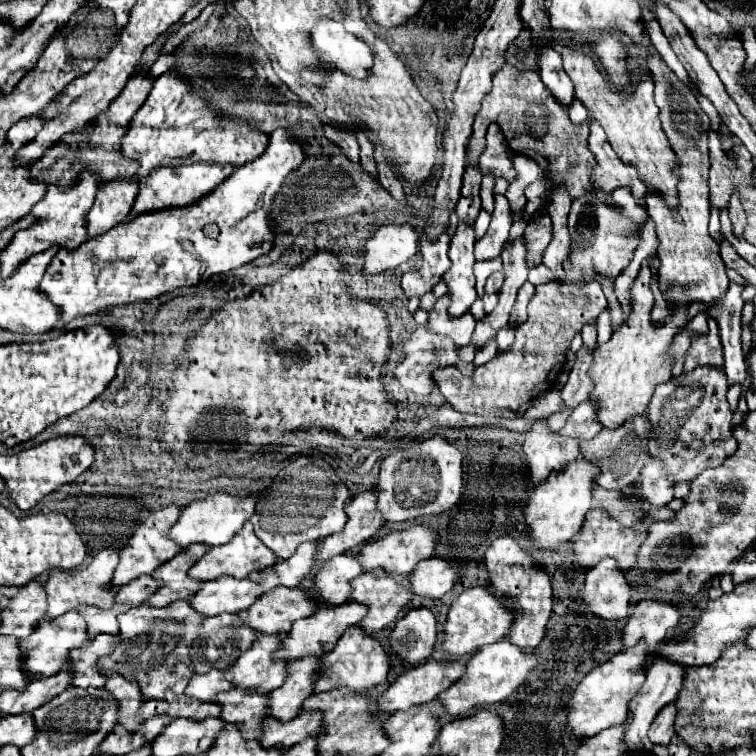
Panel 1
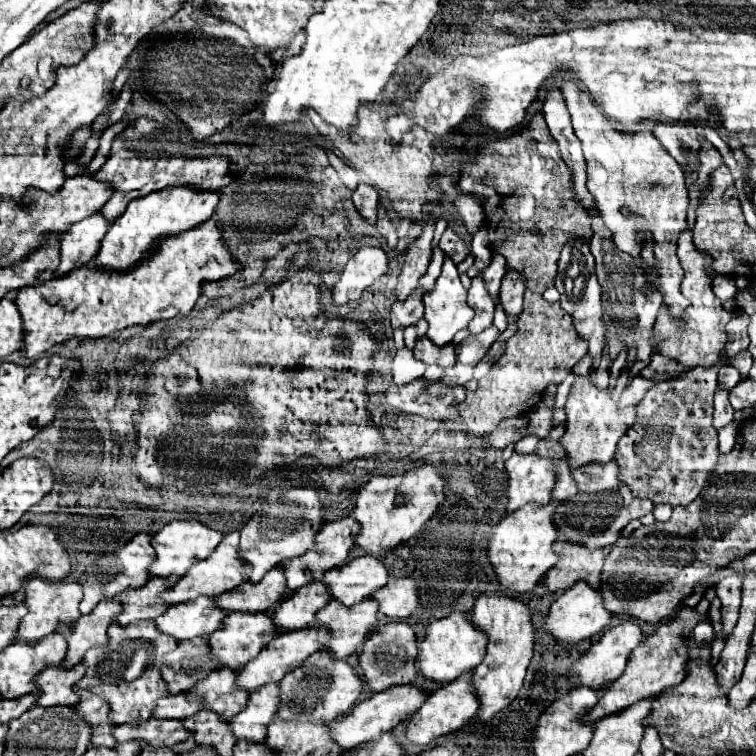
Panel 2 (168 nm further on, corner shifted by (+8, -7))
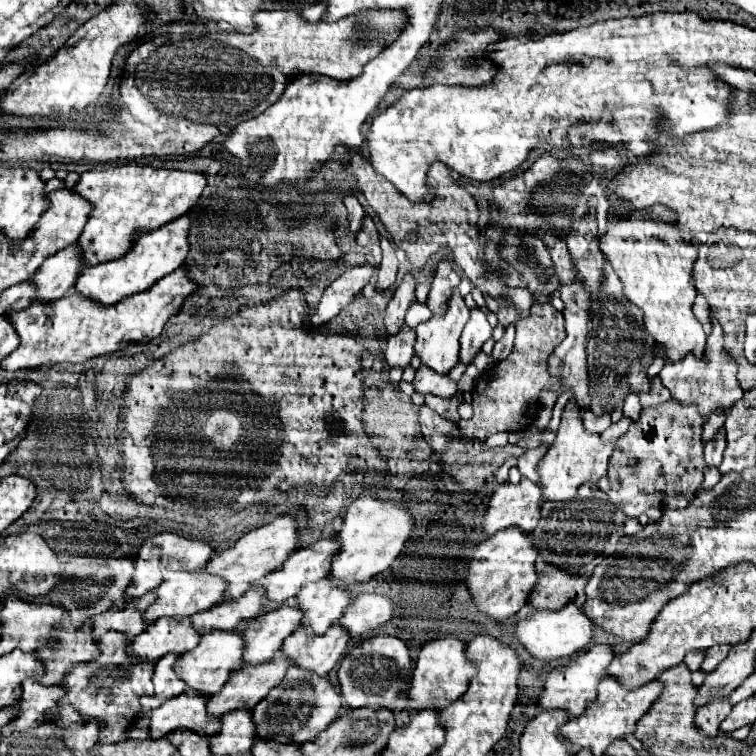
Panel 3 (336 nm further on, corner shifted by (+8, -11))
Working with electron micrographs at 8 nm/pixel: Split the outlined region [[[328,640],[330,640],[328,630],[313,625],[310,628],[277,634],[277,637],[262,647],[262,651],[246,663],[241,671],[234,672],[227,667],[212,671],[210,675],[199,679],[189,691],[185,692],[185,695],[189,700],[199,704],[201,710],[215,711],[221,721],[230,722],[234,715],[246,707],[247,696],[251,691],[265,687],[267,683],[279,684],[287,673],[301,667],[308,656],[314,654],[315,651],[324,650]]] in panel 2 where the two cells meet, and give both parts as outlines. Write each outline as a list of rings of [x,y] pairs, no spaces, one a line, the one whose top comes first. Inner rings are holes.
[[[313,625],[310,628],[277,634],[277,637],[274,637],[270,643],[262,647],[262,651],[258,652],[254,659],[246,663],[246,666],[237,672],[235,685],[238,690],[250,694],[251,691],[265,687],[267,683],[279,684],[287,673],[301,667],[308,656],[314,654],[315,651],[324,650],[328,640],[330,640],[328,630]]]
[[[223,667],[199,679],[190,690],[185,692],[189,700],[201,706],[201,710],[215,711],[221,721],[230,722],[234,715],[246,707],[246,691],[238,690],[235,685],[236,674]]]

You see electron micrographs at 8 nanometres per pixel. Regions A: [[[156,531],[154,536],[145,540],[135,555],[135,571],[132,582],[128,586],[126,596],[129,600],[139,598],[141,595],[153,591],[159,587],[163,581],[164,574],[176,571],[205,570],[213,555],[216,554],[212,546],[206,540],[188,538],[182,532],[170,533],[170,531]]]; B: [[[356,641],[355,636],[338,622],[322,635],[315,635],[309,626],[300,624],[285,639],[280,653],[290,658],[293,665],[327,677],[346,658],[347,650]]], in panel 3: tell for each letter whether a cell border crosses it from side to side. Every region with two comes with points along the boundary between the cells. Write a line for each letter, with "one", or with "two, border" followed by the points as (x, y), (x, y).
A: one
B: one

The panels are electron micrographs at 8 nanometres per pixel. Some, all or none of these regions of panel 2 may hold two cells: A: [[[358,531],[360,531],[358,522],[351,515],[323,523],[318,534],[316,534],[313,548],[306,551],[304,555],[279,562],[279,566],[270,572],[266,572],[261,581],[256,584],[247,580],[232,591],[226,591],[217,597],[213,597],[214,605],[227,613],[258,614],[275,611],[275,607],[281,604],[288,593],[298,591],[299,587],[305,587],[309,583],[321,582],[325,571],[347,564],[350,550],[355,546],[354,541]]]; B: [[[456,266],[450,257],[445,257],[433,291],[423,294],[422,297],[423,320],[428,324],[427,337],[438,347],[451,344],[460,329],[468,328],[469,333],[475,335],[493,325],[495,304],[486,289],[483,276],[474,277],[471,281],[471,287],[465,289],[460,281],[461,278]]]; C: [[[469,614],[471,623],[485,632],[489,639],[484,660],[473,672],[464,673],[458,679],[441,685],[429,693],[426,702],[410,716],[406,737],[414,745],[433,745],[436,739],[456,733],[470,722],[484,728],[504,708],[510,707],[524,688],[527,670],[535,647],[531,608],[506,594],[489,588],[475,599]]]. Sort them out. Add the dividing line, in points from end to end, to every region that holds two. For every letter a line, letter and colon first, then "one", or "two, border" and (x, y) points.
A: two, border (278, 566), (284, 572), (285, 587), (288, 592)
B: two, border (467, 289), (466, 302), (474, 312), (467, 327)
C: two, border (473, 672), (472, 687), (480, 701), (480, 707), (471, 719), (472, 721)

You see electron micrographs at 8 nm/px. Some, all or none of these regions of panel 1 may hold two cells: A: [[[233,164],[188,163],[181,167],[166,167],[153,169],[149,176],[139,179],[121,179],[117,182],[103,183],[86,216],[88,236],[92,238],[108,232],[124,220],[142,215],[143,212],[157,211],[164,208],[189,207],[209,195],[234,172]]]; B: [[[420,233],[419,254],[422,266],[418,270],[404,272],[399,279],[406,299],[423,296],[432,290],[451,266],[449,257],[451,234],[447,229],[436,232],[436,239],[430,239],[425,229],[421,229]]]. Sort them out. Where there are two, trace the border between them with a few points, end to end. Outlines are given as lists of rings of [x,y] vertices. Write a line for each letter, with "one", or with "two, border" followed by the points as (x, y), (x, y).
A: two, border (139, 181), (137, 196), (130, 213), (132, 217)
B: one

